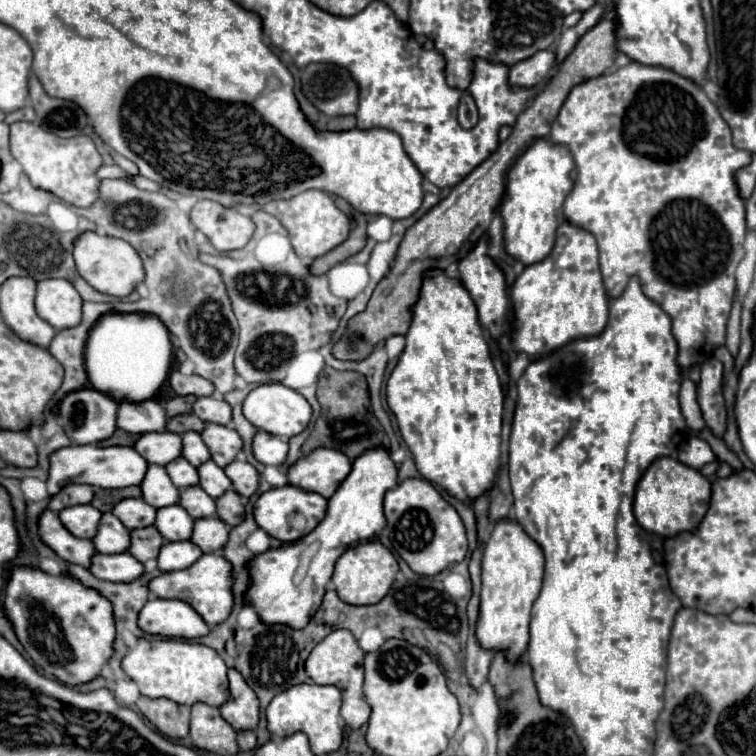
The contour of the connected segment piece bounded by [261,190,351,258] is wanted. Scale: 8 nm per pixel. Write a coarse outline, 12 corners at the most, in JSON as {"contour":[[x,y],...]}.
{"contour":[[321,190],[261,210],[287,228],[299,258],[349,236],[349,218]]}

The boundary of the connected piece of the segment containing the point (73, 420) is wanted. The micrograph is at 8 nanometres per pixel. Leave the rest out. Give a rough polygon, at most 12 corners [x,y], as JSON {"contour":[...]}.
{"contour":[[93,388],[59,404],[71,444],[107,440],[117,402]]}

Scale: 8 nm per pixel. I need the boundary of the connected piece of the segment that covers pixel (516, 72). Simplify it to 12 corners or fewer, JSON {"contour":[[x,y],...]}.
{"contour":[[549,50],[517,62],[509,70],[513,88],[535,88],[555,64]]}

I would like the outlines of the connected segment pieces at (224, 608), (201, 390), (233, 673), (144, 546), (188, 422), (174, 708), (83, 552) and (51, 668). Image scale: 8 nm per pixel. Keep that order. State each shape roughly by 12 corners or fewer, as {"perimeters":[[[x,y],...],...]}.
{"perimeters":[[[203,554],[187,570],[149,580],[157,598],[177,598],[209,624],[233,606],[231,564]],[[169,376],[179,396],[211,396],[213,384],[201,376]],[[237,670],[219,708],[237,732],[255,730],[259,700]],[[155,526],[131,530],[129,554],[157,558],[163,536]],[[179,414],[167,420],[167,430],[183,434],[201,432],[205,422],[195,414]],[[141,696],[137,708],[163,736],[189,734],[189,706]],[[51,510],[39,516],[39,538],[67,562],[89,566],[91,540],[69,534]],[[15,566],[3,610],[67,686],[115,652],[113,604],[69,574]]]}

